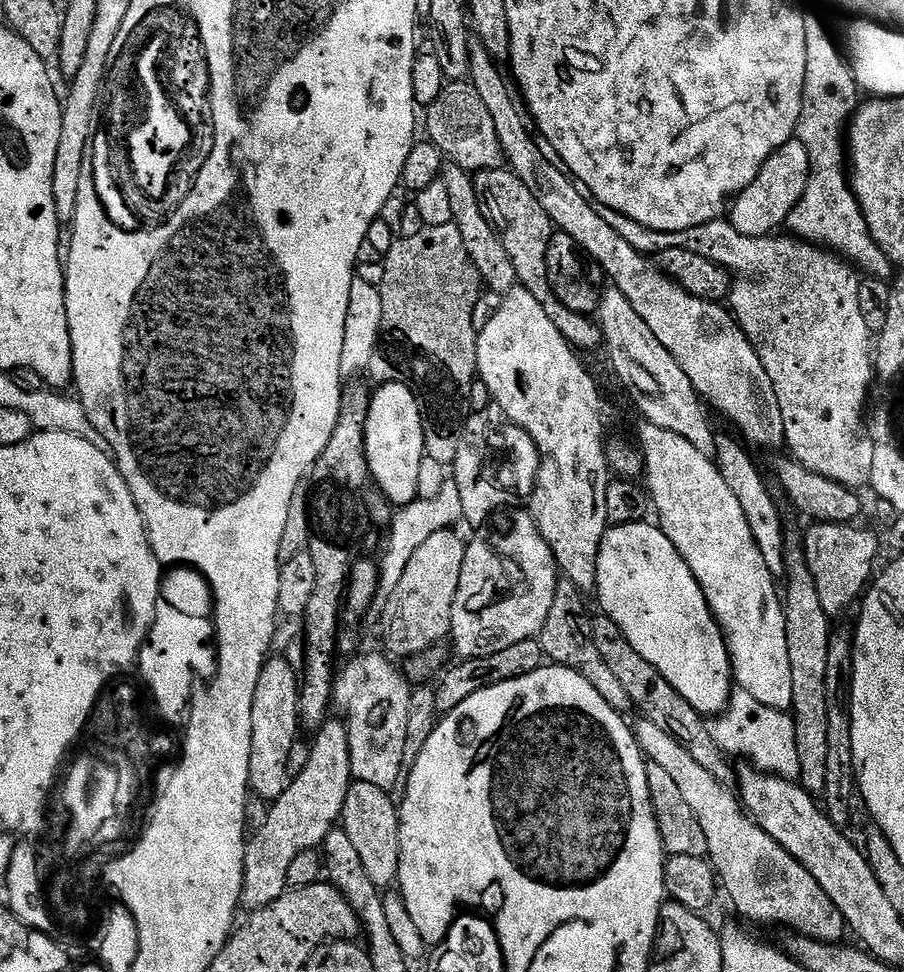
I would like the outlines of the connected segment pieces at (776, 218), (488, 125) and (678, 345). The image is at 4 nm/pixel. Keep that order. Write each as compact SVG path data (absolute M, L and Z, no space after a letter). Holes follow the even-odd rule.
M795 138L783 144L774 154L770 154L762 170L758 170L758 178L754 178L754 182L750 182L750 186L746 186L746 190L739 192L731 201L730 221L734 230L743 236L770 236L779 229L776 228L779 224L787 225L788 215L802 198L808 169L806 150Z
M452 82L443 89L435 102L426 108L428 117L422 124L428 127L427 139L458 169L469 174L496 170L501 167L502 155L496 138L492 118L468 82ZM449 156L449 158L448 158Z
M536 140L528 144L528 148L508 148L503 159L553 225L567 234L581 253L592 255L600 263L601 270L612 279L609 281L624 295L626 302L630 302L634 314L638 314L657 343L672 356L701 401L721 412L736 427L745 445L757 444L760 448L783 445L779 411L769 393L765 389L764 393L756 381L765 379L760 354L731 311L724 306L719 308L716 305L719 303L712 300L689 295L667 275L652 270L647 264L649 261L630 247L611 223L607 224L599 216L601 213L589 203L585 193L574 186L555 163L542 158Z

